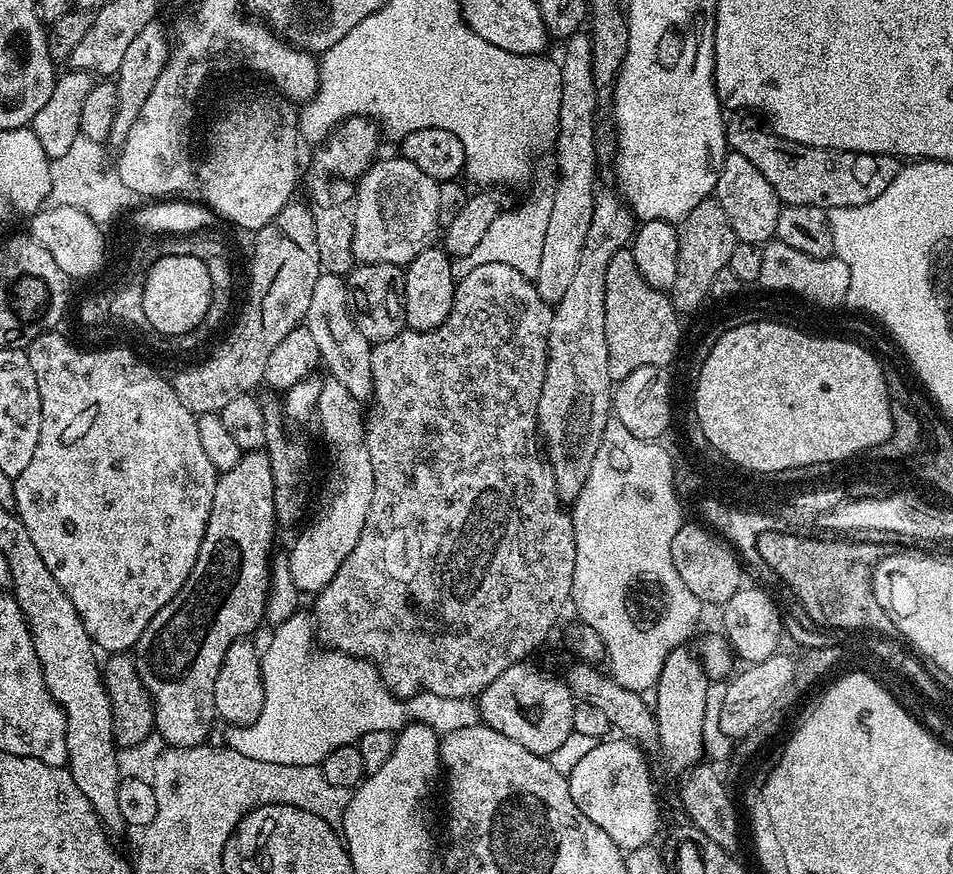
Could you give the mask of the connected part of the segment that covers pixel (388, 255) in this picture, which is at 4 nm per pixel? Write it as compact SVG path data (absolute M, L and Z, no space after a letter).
M403 158L377 159L354 188L356 205L351 205L350 215L354 226L352 253L362 264L399 264L406 266L422 250L433 247L441 227L438 214L437 180L422 174L414 162Z

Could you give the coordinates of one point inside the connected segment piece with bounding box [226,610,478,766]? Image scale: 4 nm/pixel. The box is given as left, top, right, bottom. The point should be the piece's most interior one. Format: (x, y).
(315, 700)

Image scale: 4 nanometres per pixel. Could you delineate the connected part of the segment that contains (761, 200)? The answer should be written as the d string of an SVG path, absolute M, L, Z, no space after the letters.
M729 151L724 157L714 199L722 206L726 218L730 218L730 226L734 226L734 234L739 243L763 246L775 237L778 214L782 207L780 199L778 194L774 194L774 186L770 186L766 177L749 160L742 158L742 154Z

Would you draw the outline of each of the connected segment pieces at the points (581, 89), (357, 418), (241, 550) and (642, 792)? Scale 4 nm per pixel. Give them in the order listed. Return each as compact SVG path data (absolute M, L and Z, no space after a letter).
M579 30L563 41L564 60L559 61L562 74L562 102L558 110L558 130L554 152L556 156L556 189L550 192L550 223L546 226L546 238L542 241L542 262L534 283L538 294L547 304L556 305L566 294L566 286L574 279L578 270L578 258L582 258L582 245L586 243L586 230L590 230L590 218L594 214L596 188L596 83L592 77L592 37L587 31Z
M328 378L321 386L314 416L317 421L320 419L320 432L329 450L336 455L336 461L332 464L332 497L328 505L313 518L309 528L301 527L295 533L296 541L286 556L294 586L304 594L320 592L330 578L338 574L338 566L342 566L346 554L354 550L358 534L362 534L362 526L366 526L370 498L374 498L374 462L370 462L370 450L366 450L364 441L366 412L361 401L356 400L342 382Z
M267 451L246 452L240 455L238 462L230 470L219 473L214 486L214 502L210 506L210 518L194 570L190 578L150 618L150 626L142 630L134 649L134 659L138 678L152 698L152 707L156 709L155 731L165 741L165 745L174 748L194 748L209 739L208 731L218 717L214 706L214 681L218 678L218 669L226 650L235 640L251 637L252 631L265 623L267 610L270 559L272 539L278 533L276 511L274 510L274 478Z
M627 738L601 739L594 750L587 752L579 760L574 770L567 772L570 796L574 798L574 806L594 822L594 826L606 830L612 841L619 846L621 852L627 854L630 850L638 850L638 846L646 846L657 838L656 831L660 828L660 804L656 801L656 788L652 785L652 772L648 769L645 749Z

